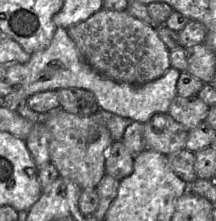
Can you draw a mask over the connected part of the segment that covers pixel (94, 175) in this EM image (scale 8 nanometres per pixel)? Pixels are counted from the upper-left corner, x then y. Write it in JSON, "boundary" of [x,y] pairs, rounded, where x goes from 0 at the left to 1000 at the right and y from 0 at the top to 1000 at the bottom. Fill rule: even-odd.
{"boundary":[[[259,489],[259,493],[245,493],[236,502],[213,507],[213,511],[190,511],[190,516],[218,516],[204,548],[181,548],[181,552],[204,552],[213,575],[227,588],[227,602],[231,602],[231,661],[227,661],[231,733],[264,760],[278,796],[292,796],[301,805],[333,814],[375,855],[444,851],[449,837],[458,833],[458,824],[468,819],[468,810],[491,787],[491,778],[486,778],[491,692],[495,692],[500,674],[509,670],[509,661],[519,656],[519,647],[528,643],[514,624],[509,597],[495,584],[495,575],[486,566],[477,566],[472,557],[463,557],[458,534],[435,529],[431,516],[412,520],[412,525],[352,520],[352,516],[310,507],[287,489]]]}

